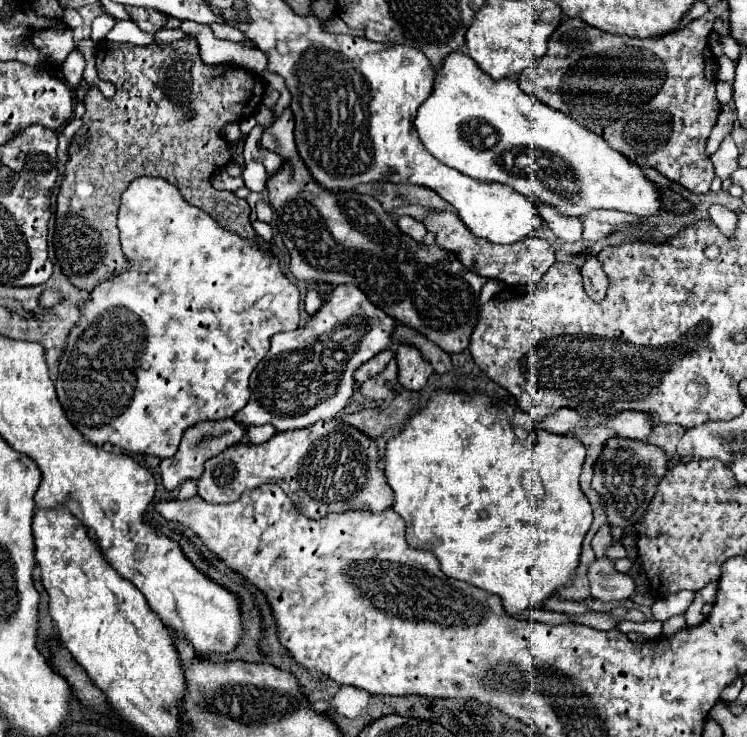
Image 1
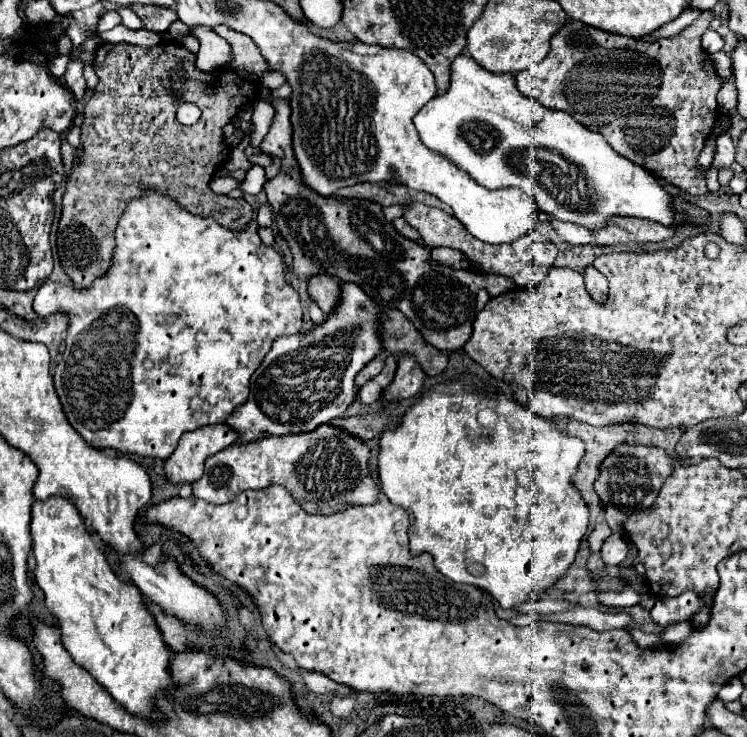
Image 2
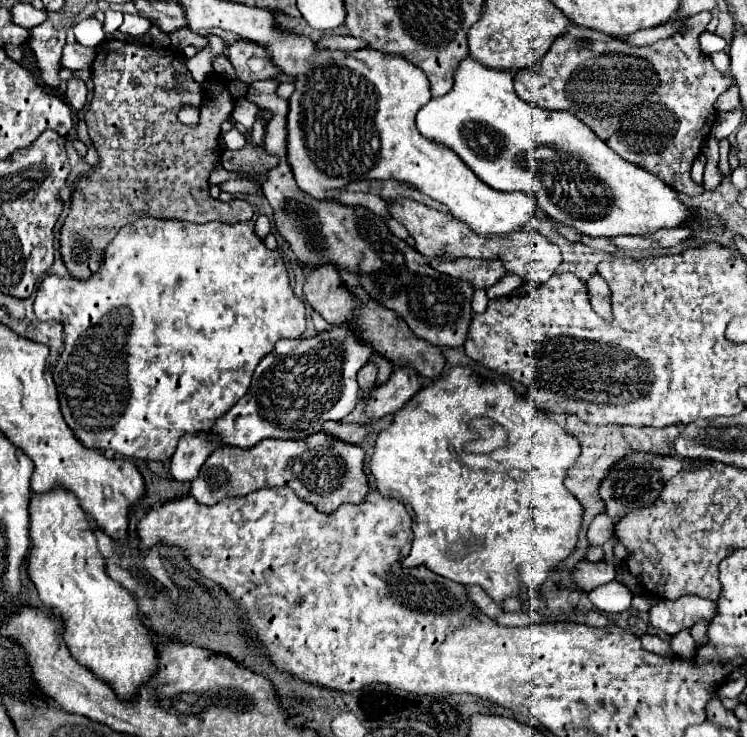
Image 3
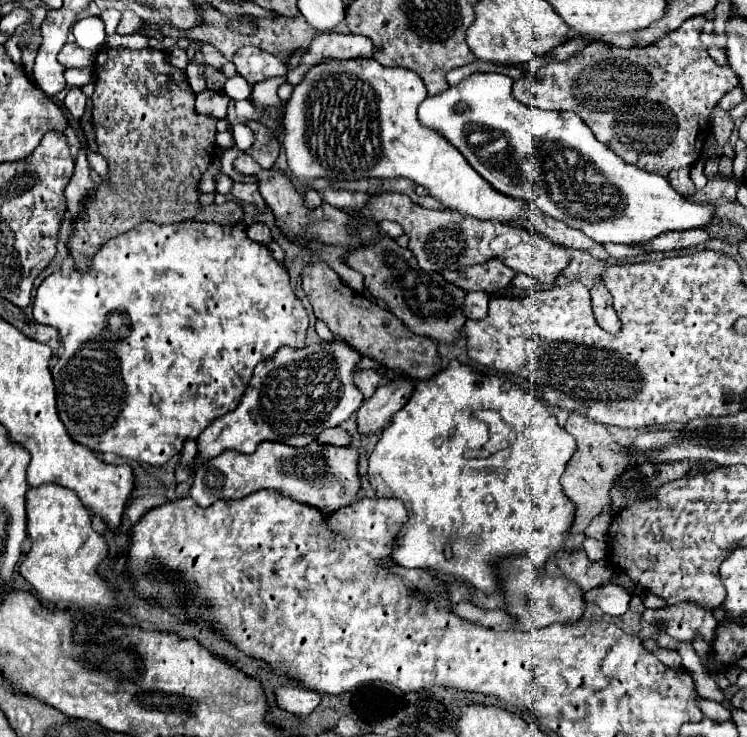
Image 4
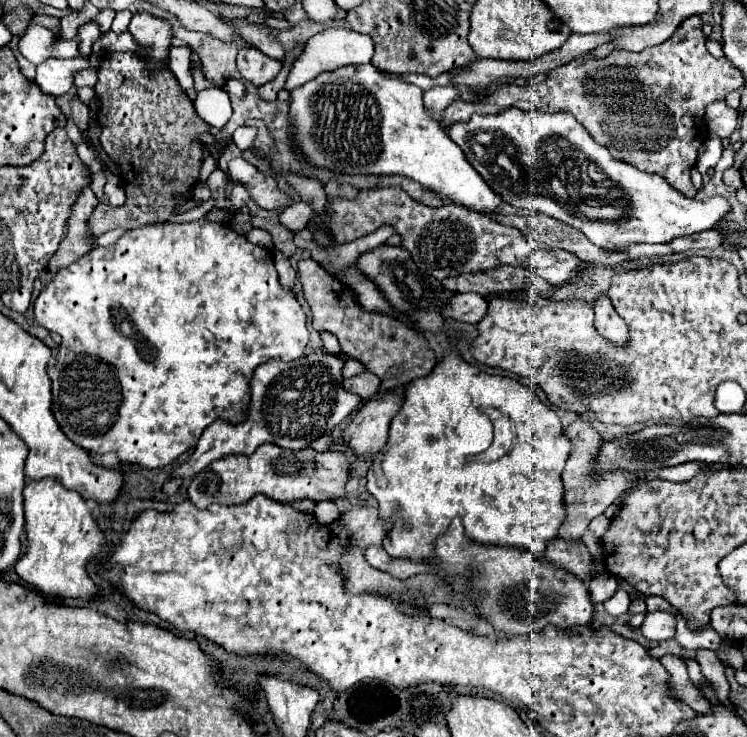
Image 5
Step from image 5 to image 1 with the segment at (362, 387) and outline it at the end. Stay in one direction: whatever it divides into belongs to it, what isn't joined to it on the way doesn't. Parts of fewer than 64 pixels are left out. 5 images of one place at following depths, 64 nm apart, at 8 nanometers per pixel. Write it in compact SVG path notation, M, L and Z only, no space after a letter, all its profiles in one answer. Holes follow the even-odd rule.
M384 350L384 352L380 352L378 356L374 356L372 360L364 362L364 364L356 370L356 374L354 374L356 382L358 382L358 384L362 384L362 382L366 382L368 378L372 378L372 376L380 374L380 372L386 368L386 364L390 362L390 358L392 358L392 356L394 356L394 354L392 354L392 350Z

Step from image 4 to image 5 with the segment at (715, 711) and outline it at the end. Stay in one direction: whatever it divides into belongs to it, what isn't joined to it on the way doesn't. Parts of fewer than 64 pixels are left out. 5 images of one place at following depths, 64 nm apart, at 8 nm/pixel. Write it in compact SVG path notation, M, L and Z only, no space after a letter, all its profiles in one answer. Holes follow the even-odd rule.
M664 656L660 662L662 662L664 668L668 668L668 674L670 674L668 686L670 686L672 696L674 696L676 700L688 704L688 706L690 706L694 712L698 712L698 714L708 712L710 702L704 700L704 698L700 696L700 690L690 682L688 672L686 672L686 664L682 662L682 658Z

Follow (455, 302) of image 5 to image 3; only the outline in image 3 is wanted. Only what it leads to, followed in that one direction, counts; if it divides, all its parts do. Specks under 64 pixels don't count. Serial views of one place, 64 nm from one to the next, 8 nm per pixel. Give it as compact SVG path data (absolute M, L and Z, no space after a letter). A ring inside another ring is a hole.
M476 290L474 296L472 296L472 310L476 314L482 314L486 310L486 304L488 304L488 296L486 296L486 290Z

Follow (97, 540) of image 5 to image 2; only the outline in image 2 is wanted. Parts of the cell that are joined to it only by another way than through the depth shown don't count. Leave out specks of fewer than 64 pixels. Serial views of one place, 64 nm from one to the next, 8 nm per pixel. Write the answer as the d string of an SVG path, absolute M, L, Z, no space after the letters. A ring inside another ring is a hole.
M52 496L48 500L36 500L32 504L32 552L36 558L34 578L44 592L46 608L58 618L62 630L62 642L74 656L74 662L86 668L128 712L144 718L160 718L152 700L160 690L174 688L168 660L170 648L160 636L160 628L154 616L148 614L142 594L136 586L120 582L110 570L102 546L88 532L76 504L64 496Z

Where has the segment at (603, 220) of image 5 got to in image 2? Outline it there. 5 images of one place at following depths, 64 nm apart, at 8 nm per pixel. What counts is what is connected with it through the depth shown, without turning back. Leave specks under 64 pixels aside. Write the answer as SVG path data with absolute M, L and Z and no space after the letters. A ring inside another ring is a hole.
M462 54L452 62L452 82L448 92L434 96L414 116L414 124L420 140L428 148L444 154L456 166L464 168L478 184L486 188L522 188L536 198L542 212L556 220L574 222L588 230L600 230L614 218L624 216L652 220L662 226L674 224L672 198L652 172L622 158L598 132L588 130L568 112L550 110L528 100L516 88L512 74L492 74L468 54Z

